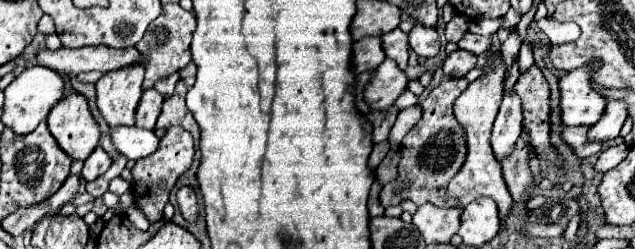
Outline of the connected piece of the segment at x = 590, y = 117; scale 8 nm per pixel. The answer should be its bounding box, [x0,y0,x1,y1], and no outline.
[561,60,607,126]

